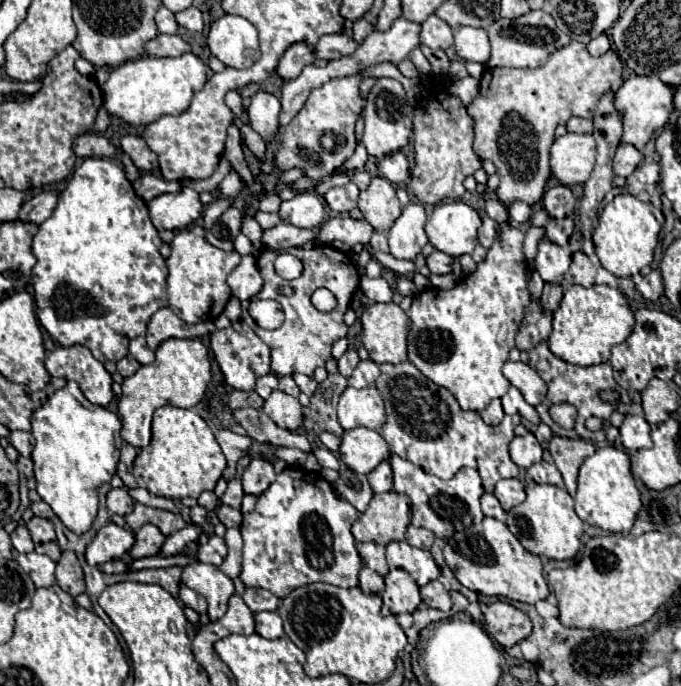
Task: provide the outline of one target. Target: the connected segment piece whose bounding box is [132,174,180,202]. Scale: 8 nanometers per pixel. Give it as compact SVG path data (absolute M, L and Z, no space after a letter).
M142 174L134 184L134 192L144 200L152 200L160 194L166 194L166 192L178 192L180 190L180 184L178 182L168 182L164 178L158 178L154 174Z

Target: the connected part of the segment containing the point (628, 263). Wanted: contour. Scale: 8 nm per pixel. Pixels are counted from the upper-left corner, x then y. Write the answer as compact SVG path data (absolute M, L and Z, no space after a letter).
M609 192L601 202L598 214L601 211L602 214L598 216L598 226L594 228L592 246L594 246L596 260L592 260L592 262L597 266L602 264L608 272L612 272L618 278L634 276L636 272L640 272L644 266L648 266L652 262L654 248L658 244L660 224L652 214L650 204L640 202L632 194L618 194L614 198L613 193Z

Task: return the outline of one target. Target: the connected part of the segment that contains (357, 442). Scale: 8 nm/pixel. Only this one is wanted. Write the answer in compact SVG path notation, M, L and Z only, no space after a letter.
M354 428L342 436L340 458L354 472L370 474L380 462L390 458L390 450L376 430Z

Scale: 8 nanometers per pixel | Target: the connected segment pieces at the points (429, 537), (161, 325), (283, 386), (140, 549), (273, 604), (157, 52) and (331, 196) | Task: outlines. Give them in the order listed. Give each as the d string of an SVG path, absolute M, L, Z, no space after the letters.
M408 526L406 530L406 540L416 546L416 548L424 548L424 550L430 550L432 544L434 544L434 534L426 528L416 528L416 526Z
M160 308L152 314L148 322L146 342L150 350L156 350L160 342L168 338L200 338L210 332L214 332L216 326L212 322L200 322L200 324L184 324L170 308Z
M282 376L280 378L280 386L278 386L282 392L286 392L286 394L290 394L290 396L294 396L294 398L298 398L298 394L300 394L300 390L298 390L298 386L296 386L296 382L292 380L292 376Z
M144 524L138 532L134 532L134 544L128 550L132 558L144 558L144 556L156 556L160 546L164 544L166 536L160 536L158 528L152 528L152 524Z
M248 588L244 594L242 594L242 600L248 604L248 608L252 612L262 612L262 610L276 610L280 606L280 600L268 592L268 590L262 590L262 588Z
M160 34L158 38L154 38L146 44L148 56L182 56L186 52L192 52L192 46L186 40L182 40L180 36Z
M348 182L344 186L336 186L336 188L330 188L326 194L324 194L324 200L326 204L330 206L330 210L334 212L350 212L352 208L356 208L356 200L358 200L358 186L354 182Z

